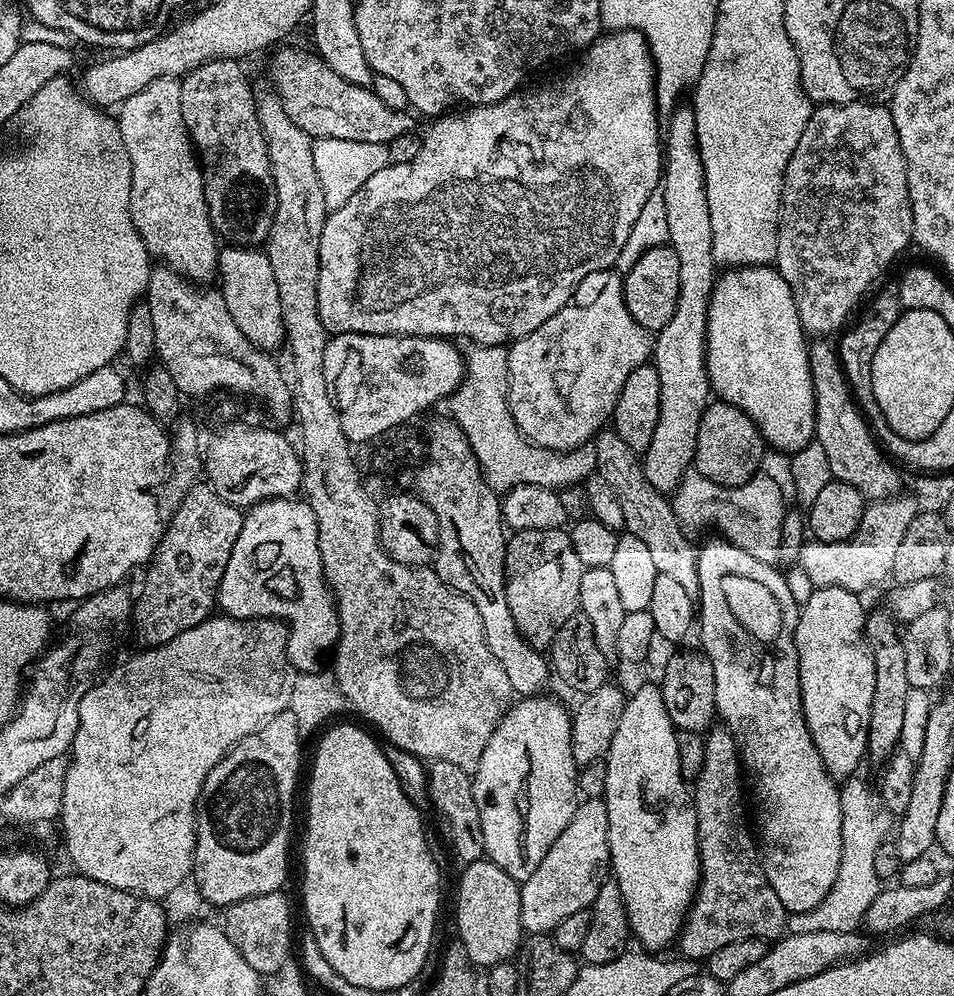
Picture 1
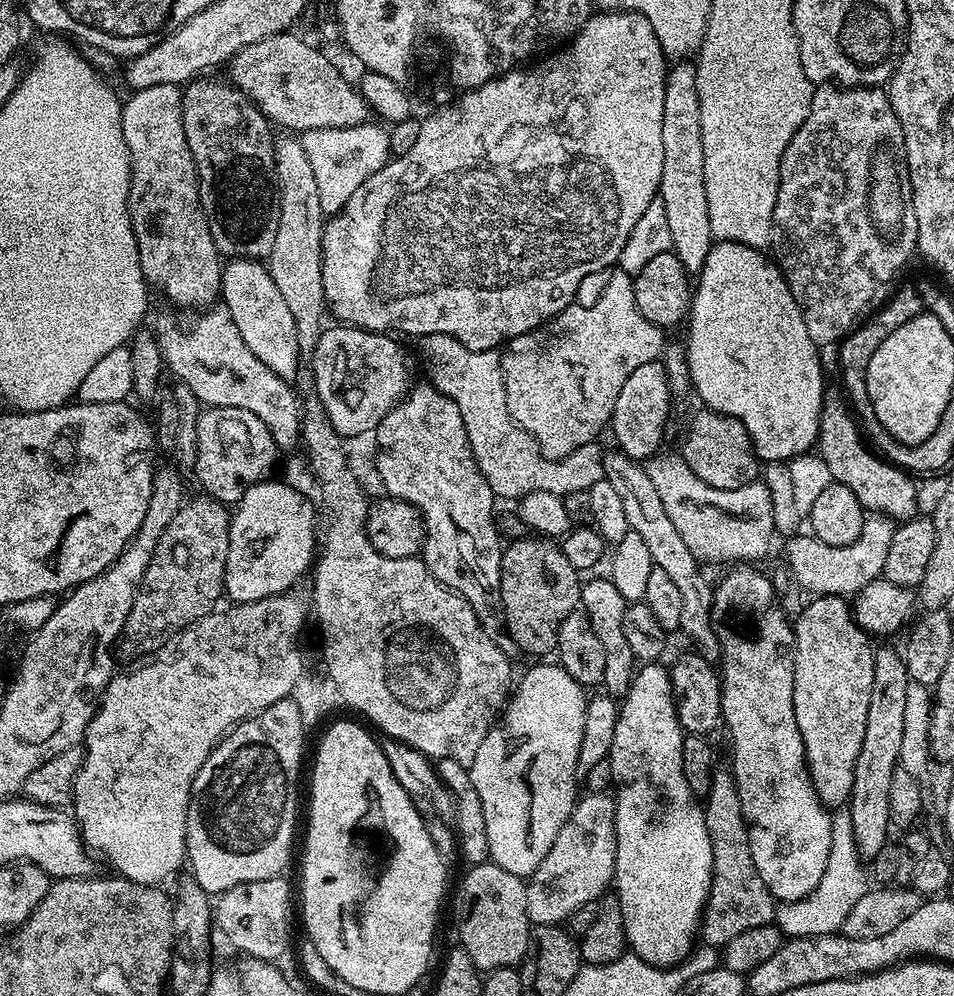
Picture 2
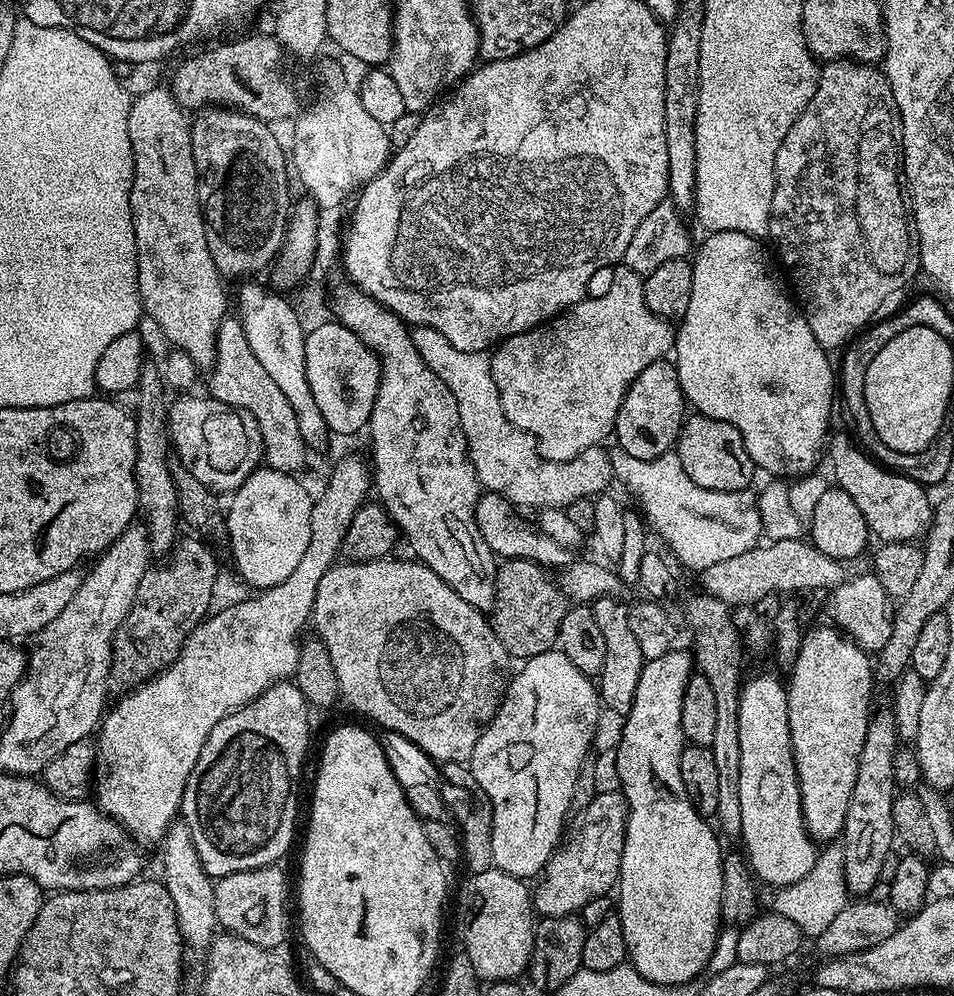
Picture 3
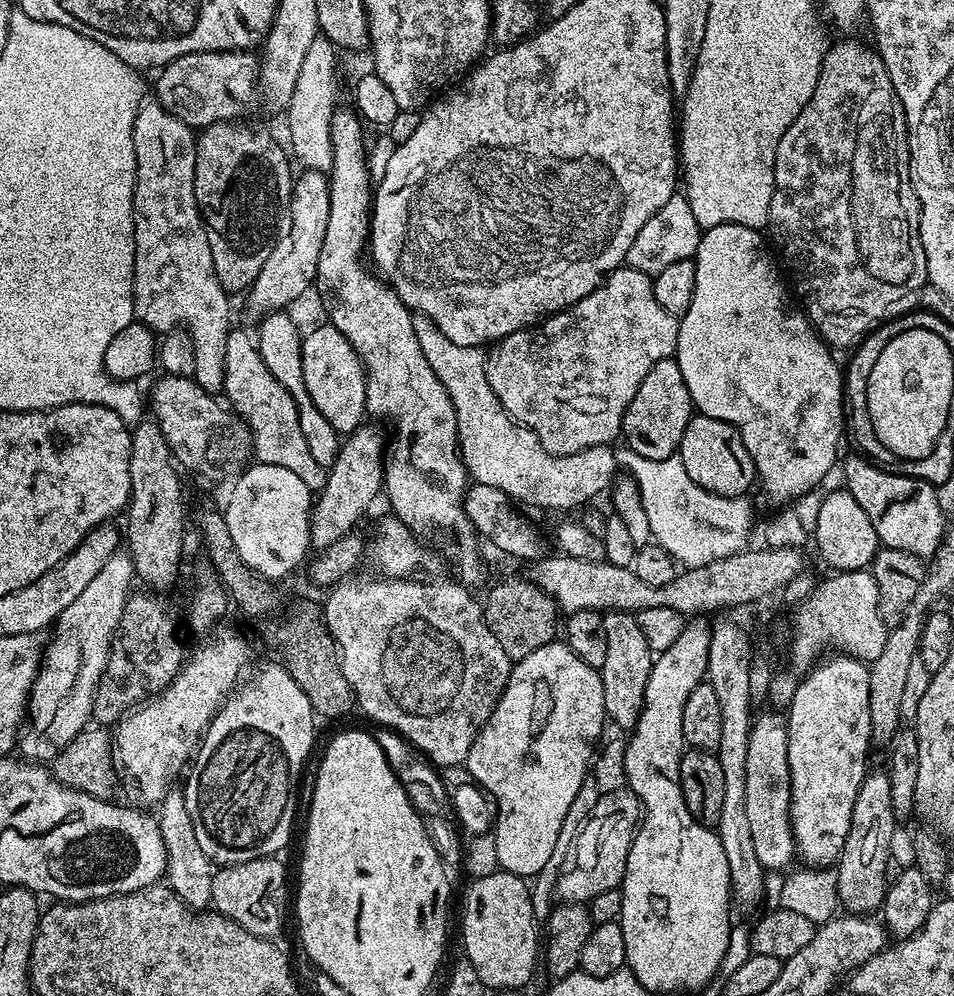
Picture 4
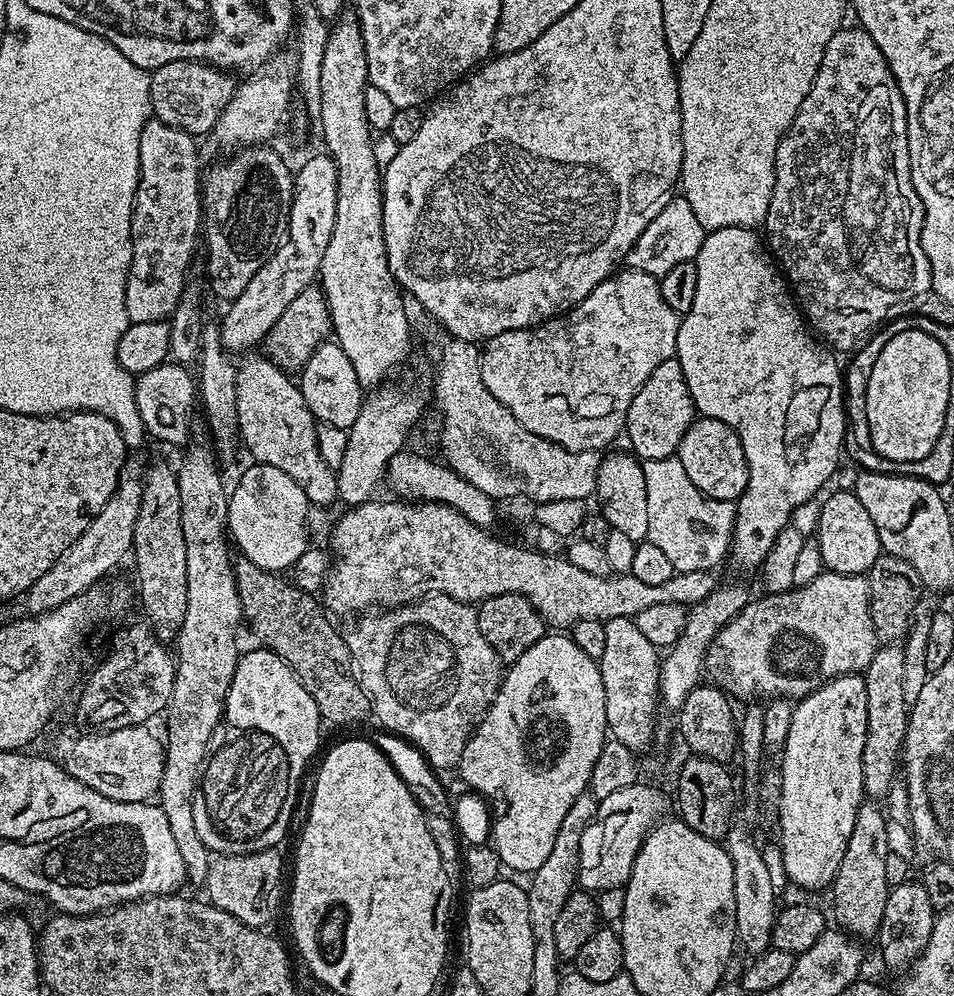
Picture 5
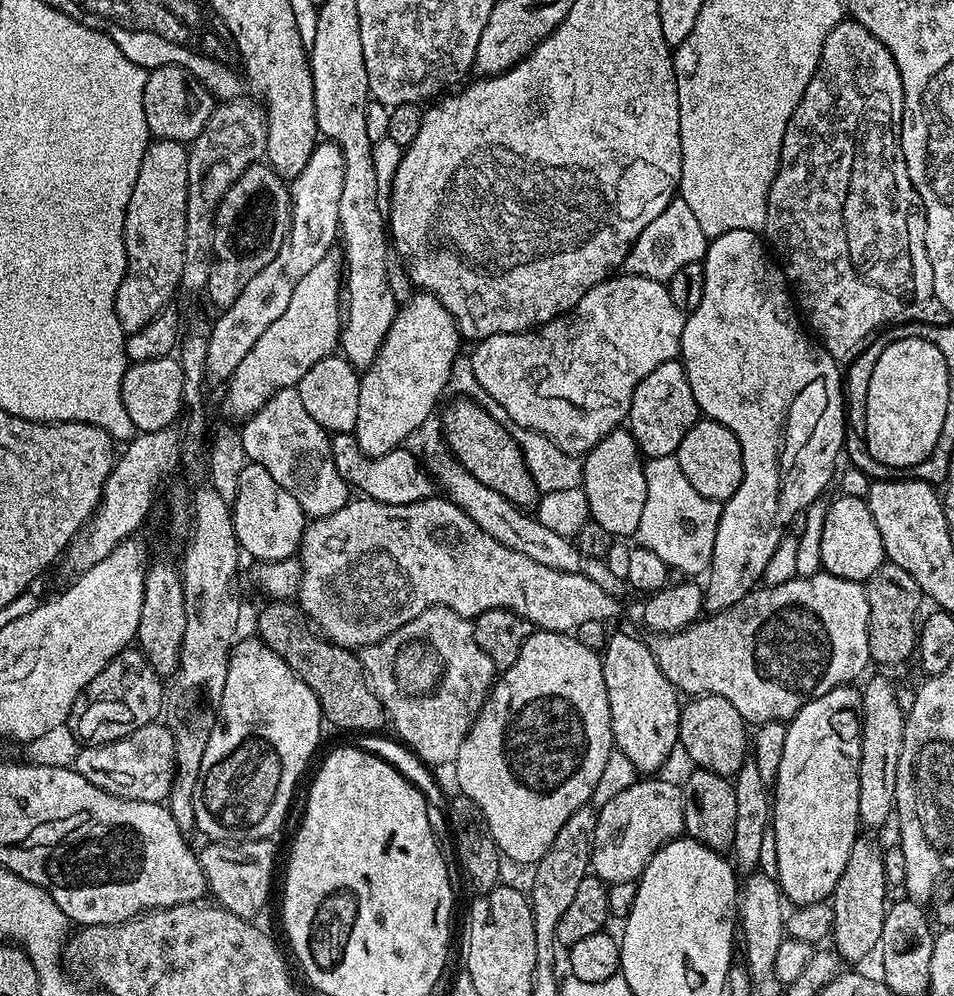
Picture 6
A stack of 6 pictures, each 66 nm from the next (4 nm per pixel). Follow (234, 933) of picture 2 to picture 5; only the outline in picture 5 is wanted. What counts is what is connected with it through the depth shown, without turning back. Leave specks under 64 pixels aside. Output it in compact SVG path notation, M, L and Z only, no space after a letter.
M275 847L245 856L213 855L208 861L206 878L202 881L203 887L208 887L207 899L246 926L259 929L268 926L264 924L270 923L276 912L275 896L280 888L280 871L284 868L280 851Z

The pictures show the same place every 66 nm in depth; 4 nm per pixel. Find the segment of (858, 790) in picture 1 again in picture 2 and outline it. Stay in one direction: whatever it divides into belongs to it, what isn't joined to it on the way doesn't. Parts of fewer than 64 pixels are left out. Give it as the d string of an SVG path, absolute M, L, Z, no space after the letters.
M846 808L832 815L830 857L818 886L806 897L783 901L776 907L775 925L788 938L835 935L844 927L846 915L854 908L870 886L867 871L860 866L862 858L853 836L853 820Z

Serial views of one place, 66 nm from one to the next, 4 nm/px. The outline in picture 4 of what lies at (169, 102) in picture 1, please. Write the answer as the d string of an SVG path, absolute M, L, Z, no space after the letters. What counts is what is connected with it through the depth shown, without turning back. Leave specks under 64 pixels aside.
M141 104L138 118L134 118L134 316L139 323L157 334L167 334L181 326L190 326L193 344L197 350L202 350L202 367L198 372L199 386L202 390L216 394L224 386L226 346L230 331L228 319L232 316L232 308L228 305L229 293L225 292L214 274L214 258L210 254L204 218L195 200L196 139L193 129L174 118L174 114L167 112L161 104Z

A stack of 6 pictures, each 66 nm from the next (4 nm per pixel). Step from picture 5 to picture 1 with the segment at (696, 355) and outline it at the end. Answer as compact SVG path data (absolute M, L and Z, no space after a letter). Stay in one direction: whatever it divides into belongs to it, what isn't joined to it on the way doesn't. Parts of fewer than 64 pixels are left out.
M749 264L728 268L719 273L712 290L706 322L706 366L708 382L721 401L738 406L756 424L769 449L793 453L813 443L816 435L816 395L810 374L808 345L804 327L794 306L794 294L786 286L786 278L775 267Z

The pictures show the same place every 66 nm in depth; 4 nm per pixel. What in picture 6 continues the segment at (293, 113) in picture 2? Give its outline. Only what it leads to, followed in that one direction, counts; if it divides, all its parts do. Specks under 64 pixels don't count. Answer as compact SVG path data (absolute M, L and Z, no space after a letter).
M167 64L149 71L142 106L146 110L148 130L153 137L191 142L211 118L214 97L185 68L179 68L177 64Z

